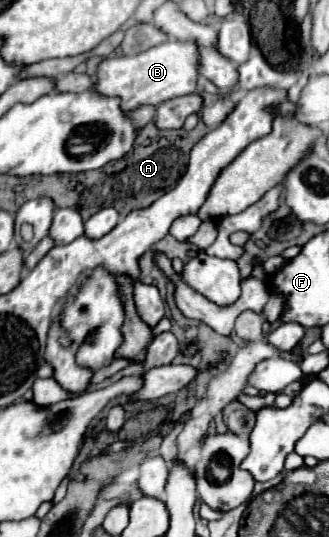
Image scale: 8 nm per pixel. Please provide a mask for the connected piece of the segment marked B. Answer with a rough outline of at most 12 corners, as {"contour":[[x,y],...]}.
{"contour":[[196,42],[106,58],[96,90],[124,112],[196,92]]}

